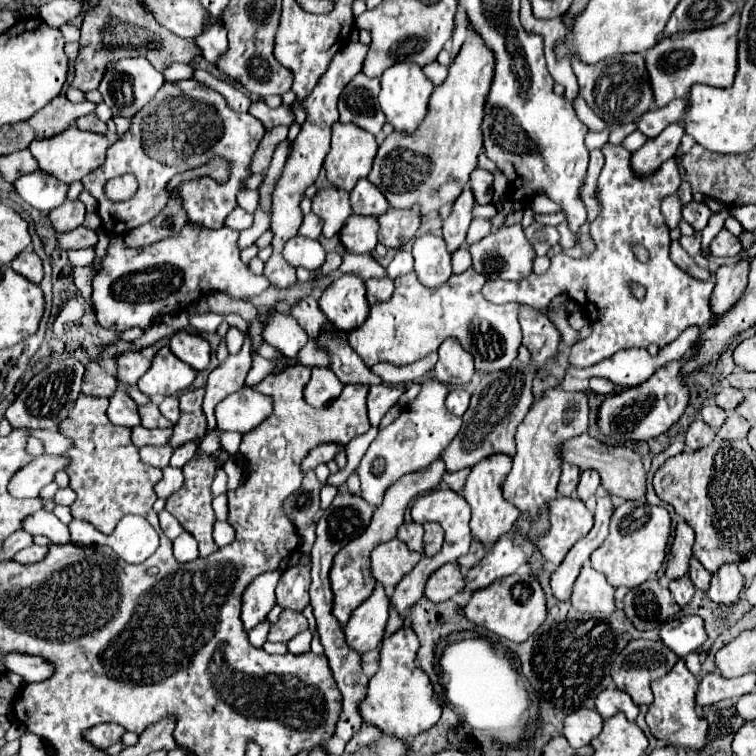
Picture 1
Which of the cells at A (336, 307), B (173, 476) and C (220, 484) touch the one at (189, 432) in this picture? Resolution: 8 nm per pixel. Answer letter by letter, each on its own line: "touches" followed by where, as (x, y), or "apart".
A: apart
B: apart
C: apart

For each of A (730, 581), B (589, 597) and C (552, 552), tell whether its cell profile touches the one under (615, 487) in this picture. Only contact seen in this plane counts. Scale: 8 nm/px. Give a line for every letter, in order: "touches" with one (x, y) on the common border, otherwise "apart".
A: apart
B: apart
C: apart

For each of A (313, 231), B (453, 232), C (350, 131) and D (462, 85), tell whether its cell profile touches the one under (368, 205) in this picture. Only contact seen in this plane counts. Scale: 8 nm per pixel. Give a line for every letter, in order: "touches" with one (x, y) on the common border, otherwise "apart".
A: apart
B: apart
C: touches (357, 182)
D: touches (379, 190)

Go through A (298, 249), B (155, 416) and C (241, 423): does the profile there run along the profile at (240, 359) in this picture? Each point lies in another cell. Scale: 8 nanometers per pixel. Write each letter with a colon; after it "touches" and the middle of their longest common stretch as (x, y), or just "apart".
A: apart
B: apart
C: touches (221, 401)

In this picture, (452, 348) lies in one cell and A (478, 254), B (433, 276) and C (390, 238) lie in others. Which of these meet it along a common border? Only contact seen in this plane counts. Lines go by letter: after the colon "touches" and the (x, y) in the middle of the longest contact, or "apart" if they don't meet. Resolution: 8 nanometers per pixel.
A: apart
B: apart
C: apart

